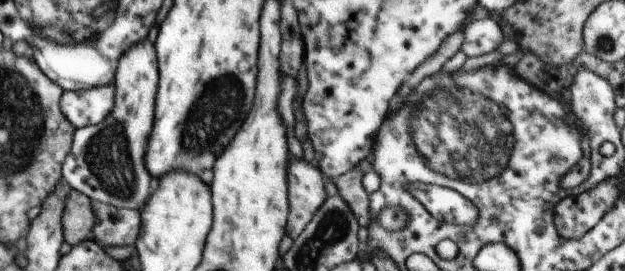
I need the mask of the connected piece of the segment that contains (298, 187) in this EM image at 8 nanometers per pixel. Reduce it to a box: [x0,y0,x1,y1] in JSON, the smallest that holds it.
[287,155,327,241]

